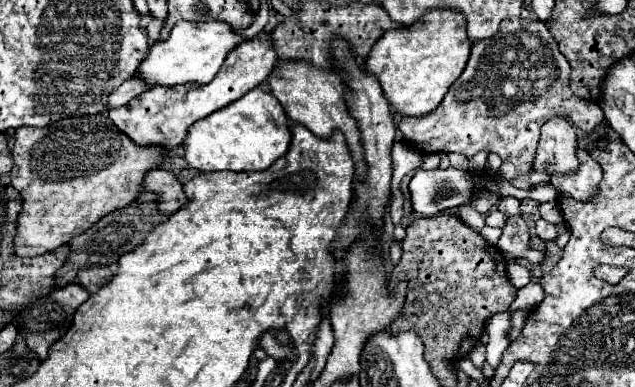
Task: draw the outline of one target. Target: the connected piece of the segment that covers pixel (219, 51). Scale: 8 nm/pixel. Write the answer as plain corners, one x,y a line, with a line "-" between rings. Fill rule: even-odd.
179,21
171,35
165,41
157,41
151,45
147,57
137,67
137,77
145,83
163,85
163,87
177,87
187,83
205,85
213,81
217,71
221,69
227,53
237,47
237,43
243,43
245,39
239,37
227,23
219,21
207,21
207,23
193,23
193,21

